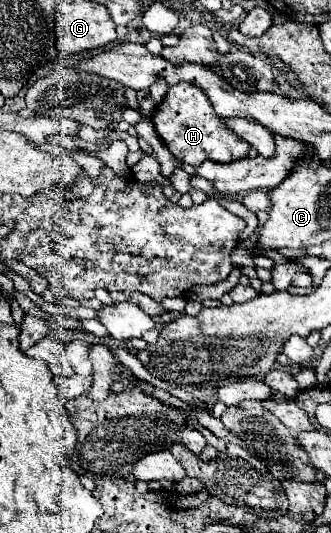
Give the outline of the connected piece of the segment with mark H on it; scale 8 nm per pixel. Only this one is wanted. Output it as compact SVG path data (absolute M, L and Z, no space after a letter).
M179 83L173 85L161 105L157 107L153 115L153 125L169 151L183 163L189 163L193 167L199 167L203 161L215 161L215 163L231 163L245 159L249 155L249 143L241 137L235 137L233 131L229 131L221 117L213 113L213 107L207 99L207 95L197 89L195 85Z

